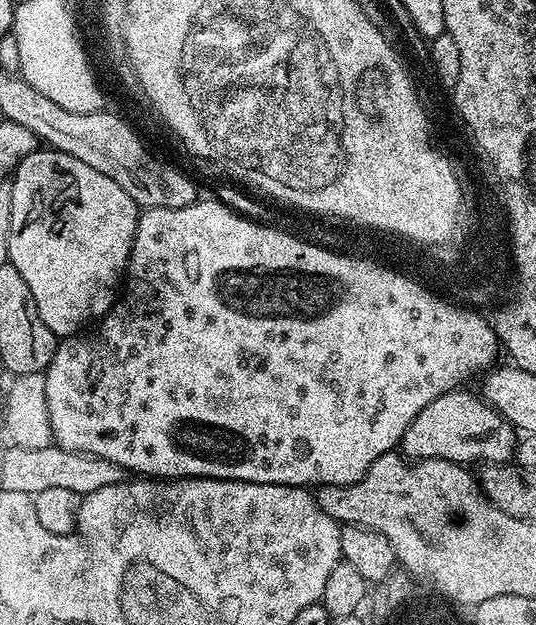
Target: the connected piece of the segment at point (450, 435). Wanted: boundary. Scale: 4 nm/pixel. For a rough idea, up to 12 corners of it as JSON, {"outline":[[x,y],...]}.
{"outline":[[453,389],[410,421],[409,460],[507,464],[516,428]]}

